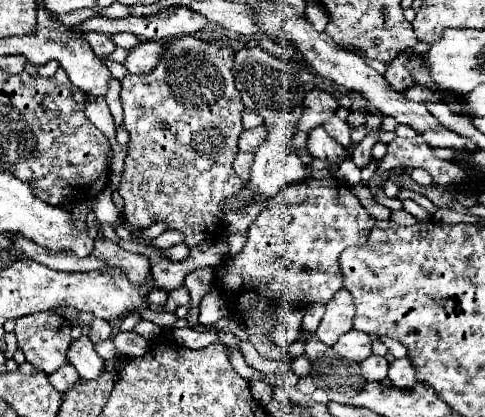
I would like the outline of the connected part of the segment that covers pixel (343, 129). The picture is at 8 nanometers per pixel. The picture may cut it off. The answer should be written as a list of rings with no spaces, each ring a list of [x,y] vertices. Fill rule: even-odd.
[[[332,116],[332,120],[328,120],[328,124],[324,124],[324,130],[340,144],[344,144],[346,148],[352,146],[352,140],[350,140],[350,126],[340,120],[338,116]]]

